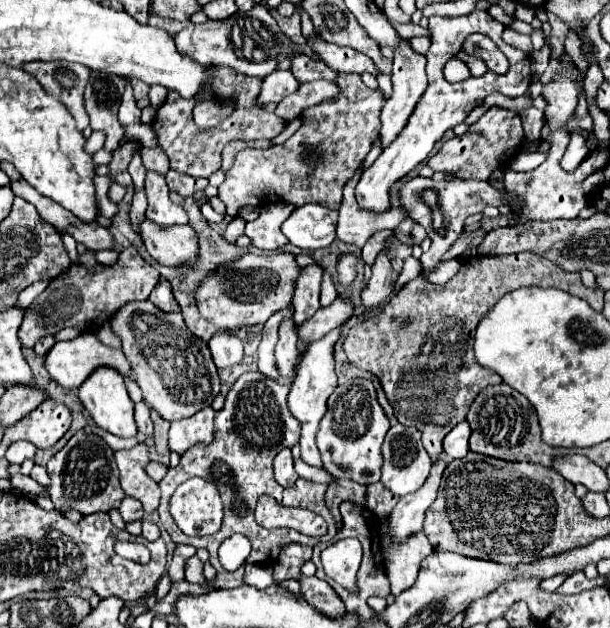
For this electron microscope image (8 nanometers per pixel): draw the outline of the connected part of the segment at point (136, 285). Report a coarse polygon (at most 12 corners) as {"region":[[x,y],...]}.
{"region":[[123,251],[79,255],[25,311],[23,347],[63,327],[95,333],[147,299],[157,269]]}

